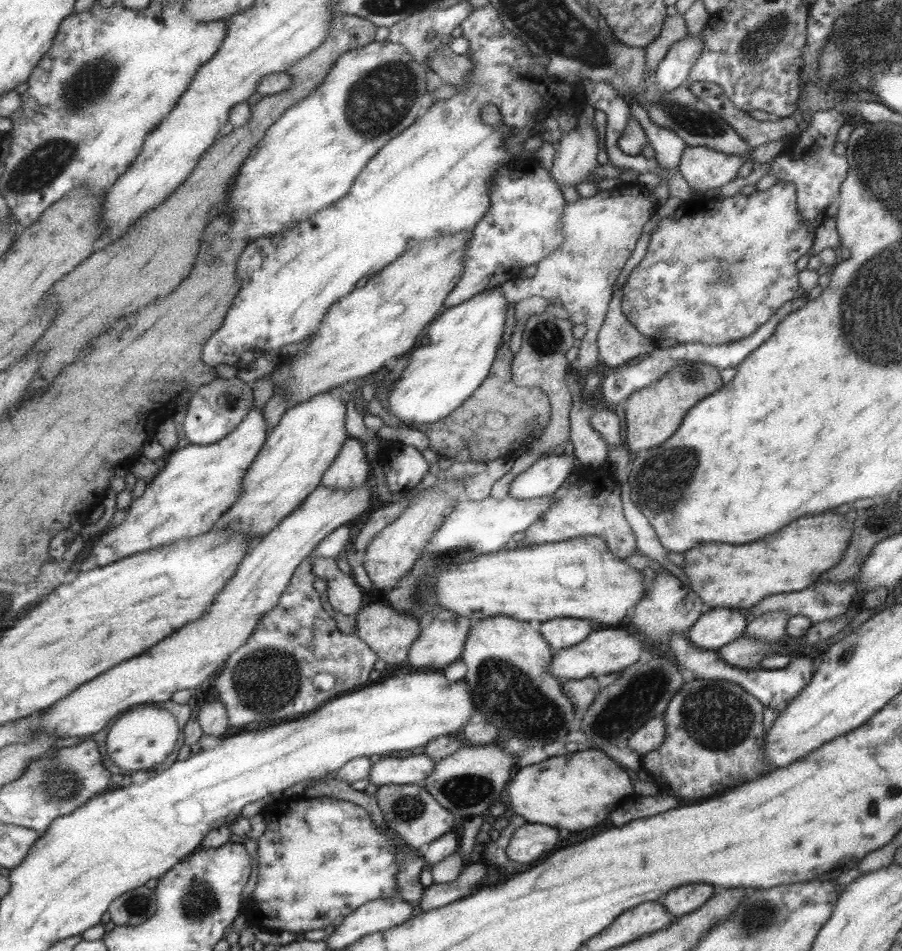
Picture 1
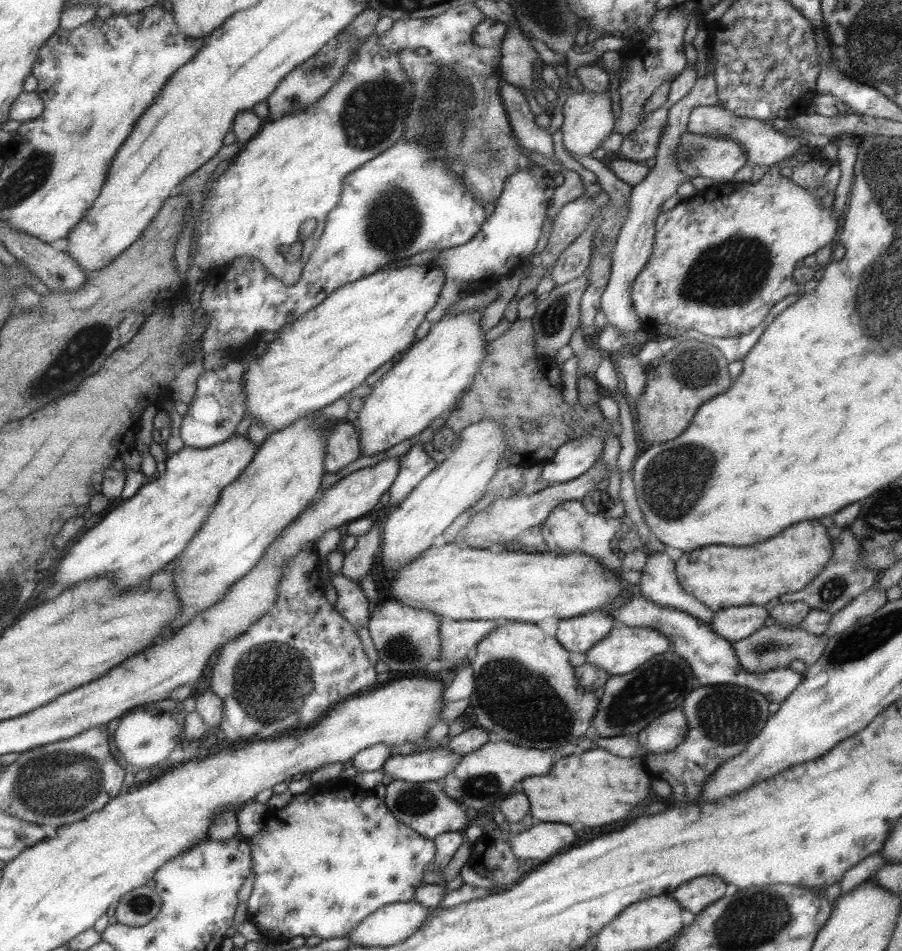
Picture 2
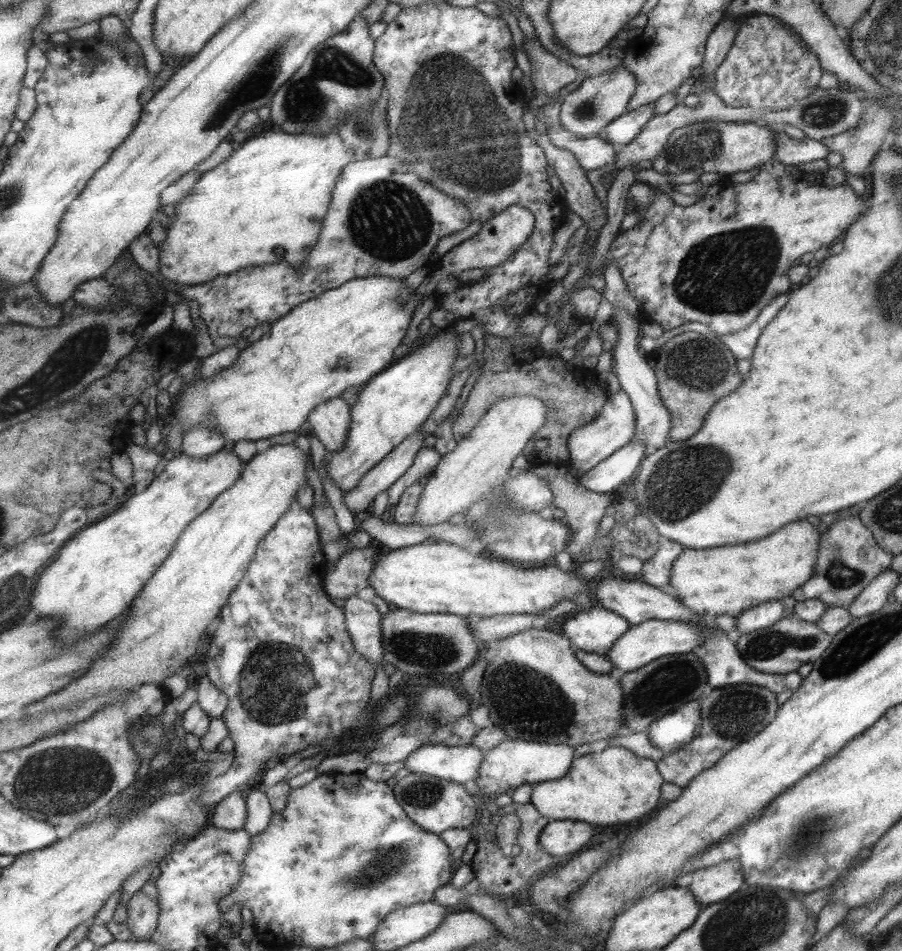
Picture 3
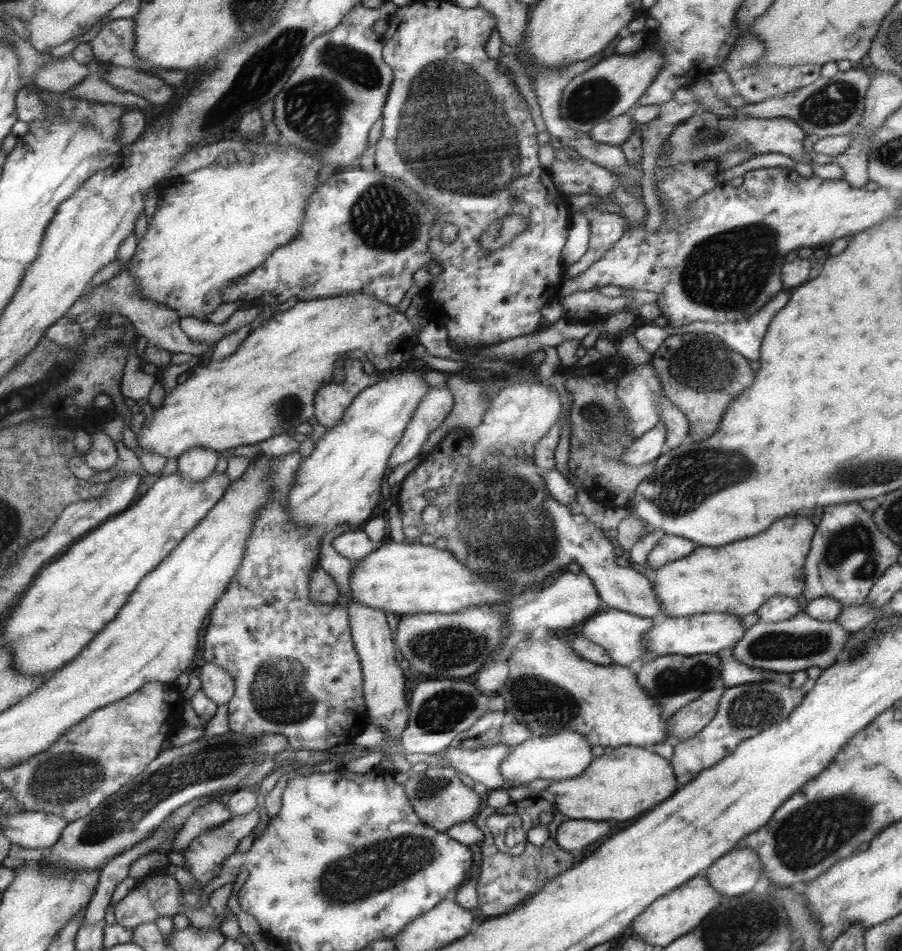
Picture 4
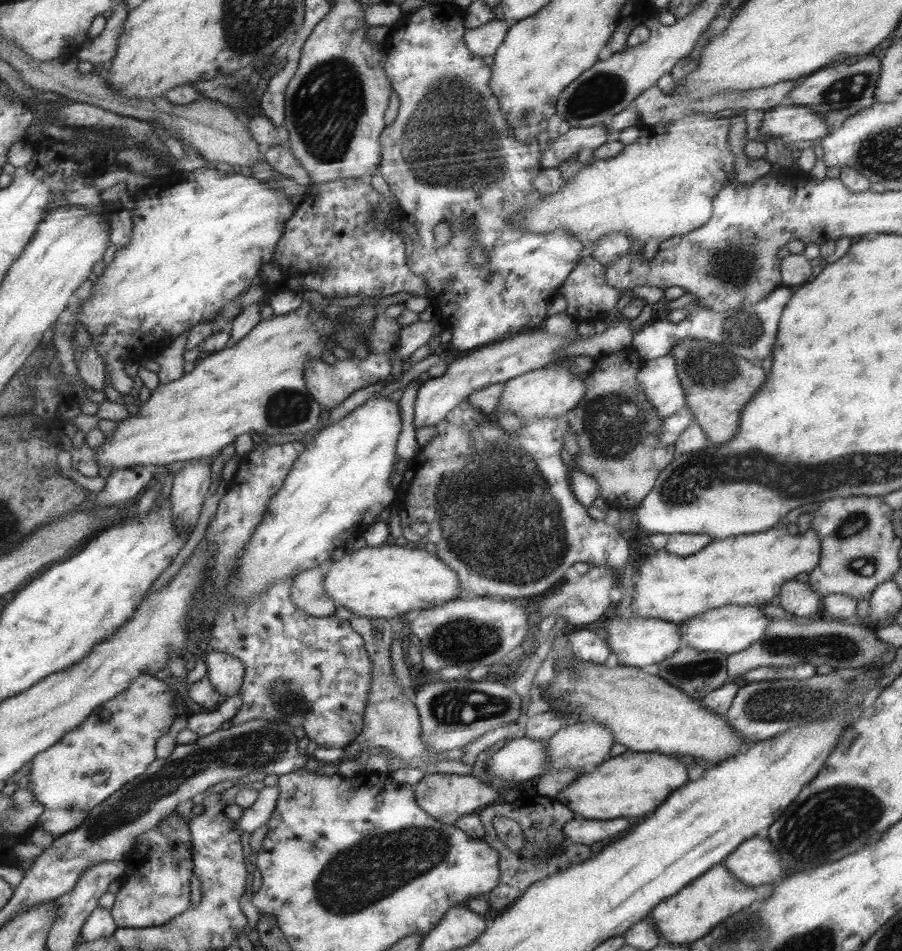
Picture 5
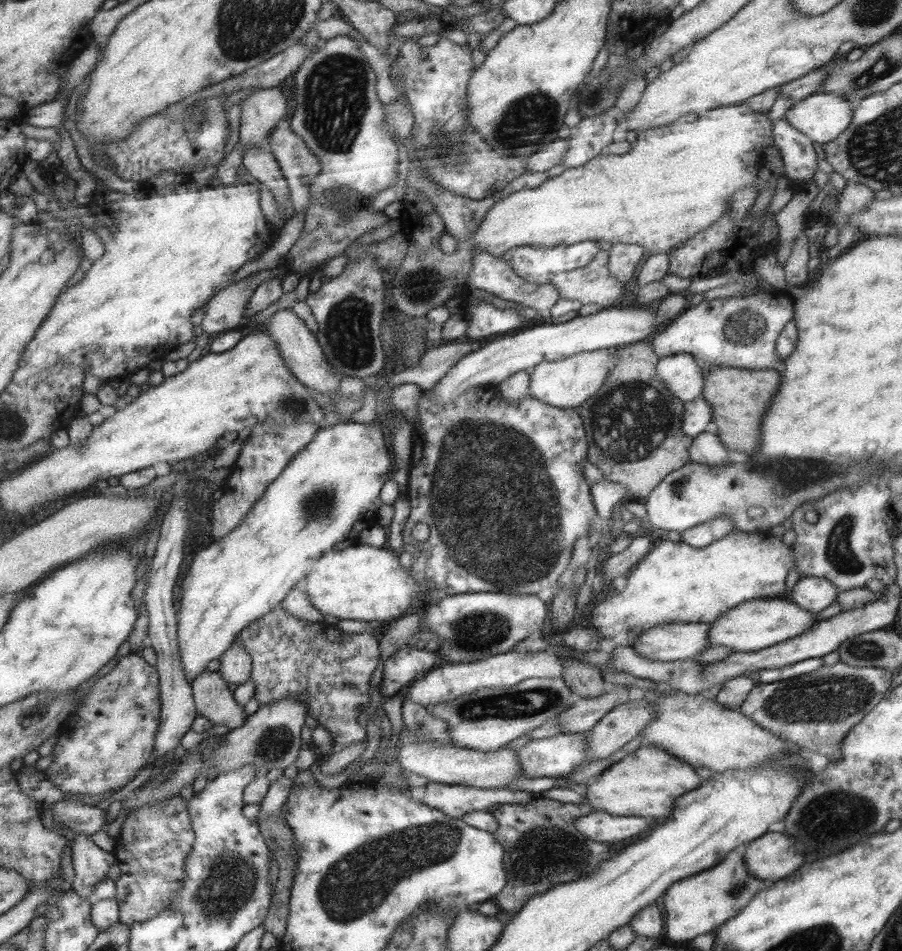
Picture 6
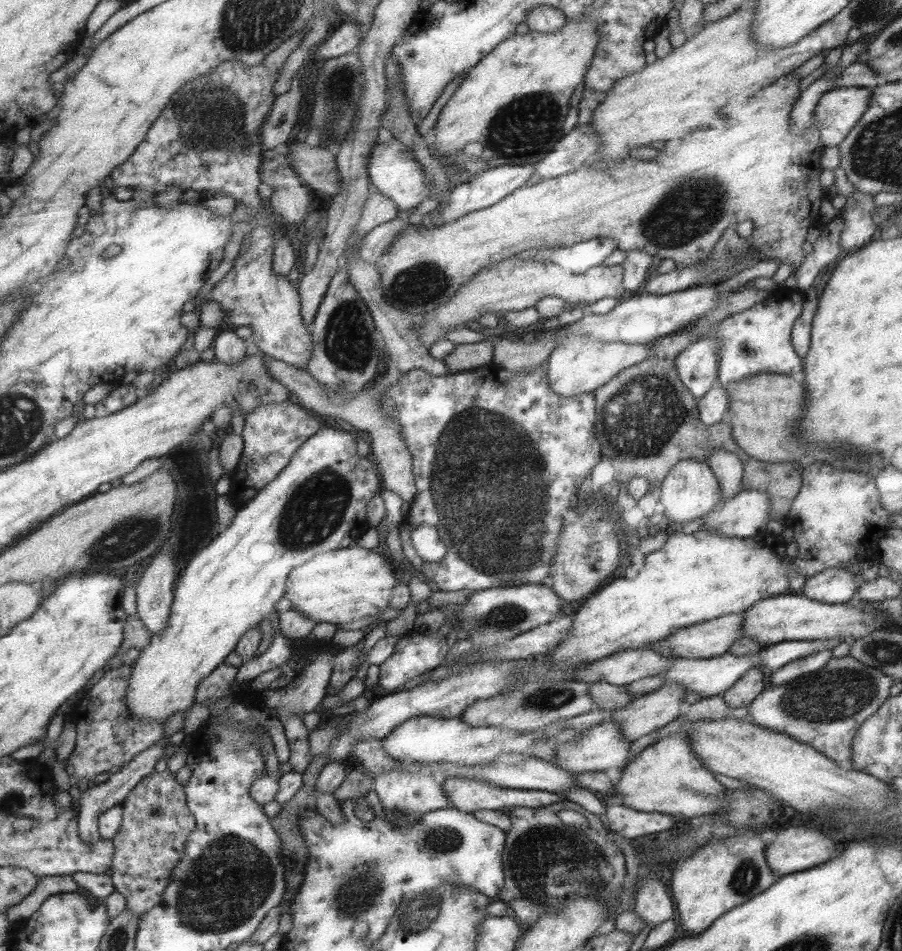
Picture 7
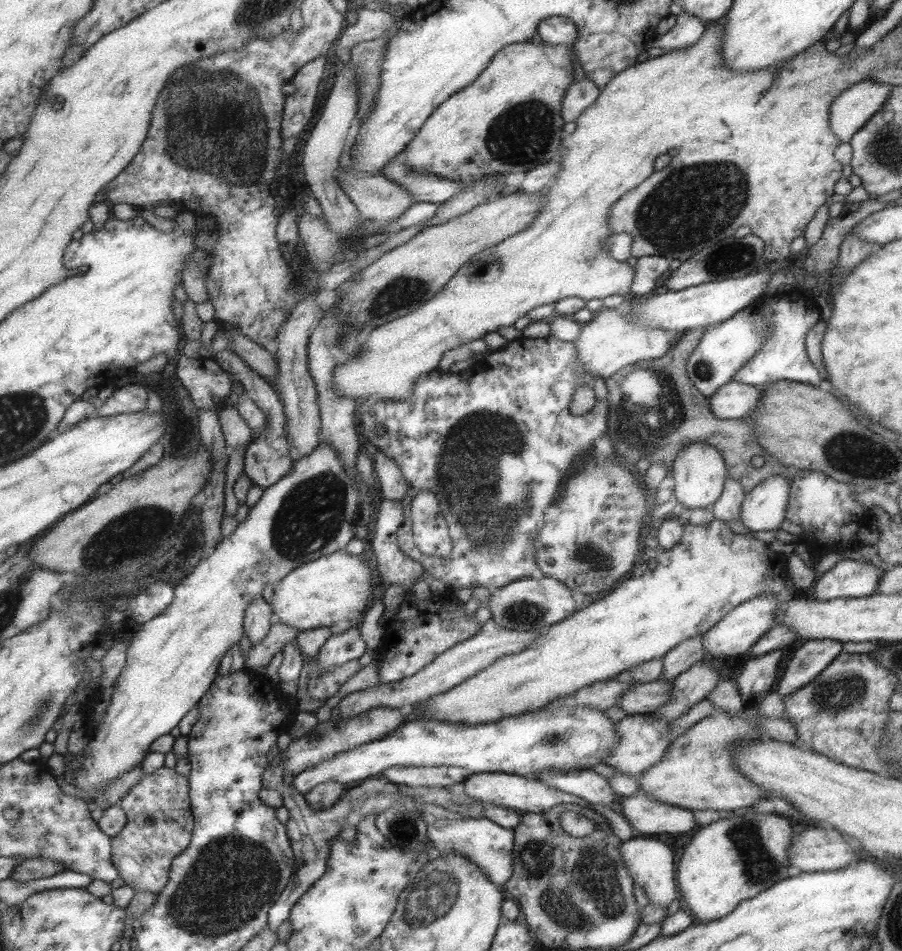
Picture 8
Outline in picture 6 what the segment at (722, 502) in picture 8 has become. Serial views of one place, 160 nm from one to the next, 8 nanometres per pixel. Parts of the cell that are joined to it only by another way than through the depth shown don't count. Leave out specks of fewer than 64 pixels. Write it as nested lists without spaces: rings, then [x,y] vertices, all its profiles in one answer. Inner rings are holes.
[[[712,428],[696,434],[687,447],[689,460],[706,465],[731,463],[727,460],[726,447],[721,444],[719,437]]]

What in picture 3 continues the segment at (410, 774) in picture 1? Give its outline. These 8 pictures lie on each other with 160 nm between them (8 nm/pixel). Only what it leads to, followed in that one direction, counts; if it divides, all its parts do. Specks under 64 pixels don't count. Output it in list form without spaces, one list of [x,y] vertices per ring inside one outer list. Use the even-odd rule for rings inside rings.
[[[423,745],[410,752],[403,760],[404,768],[412,774],[428,775],[447,781],[472,785],[482,751],[474,746]]]

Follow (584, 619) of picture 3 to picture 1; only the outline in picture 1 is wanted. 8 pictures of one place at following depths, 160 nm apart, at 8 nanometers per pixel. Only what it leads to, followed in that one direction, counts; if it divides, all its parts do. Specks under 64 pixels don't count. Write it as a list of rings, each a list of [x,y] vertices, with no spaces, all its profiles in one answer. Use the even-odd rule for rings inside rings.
[[[558,618],[547,620],[539,626],[539,633],[553,652],[581,642],[597,626],[587,620]]]

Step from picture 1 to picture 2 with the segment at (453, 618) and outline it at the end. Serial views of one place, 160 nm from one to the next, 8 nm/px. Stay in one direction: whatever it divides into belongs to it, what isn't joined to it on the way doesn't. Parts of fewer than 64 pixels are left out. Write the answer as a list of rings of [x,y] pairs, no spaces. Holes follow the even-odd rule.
[[[447,617],[440,618],[438,660],[442,664],[448,662],[465,662],[465,653],[473,648],[488,634],[499,626],[498,620],[453,620]]]

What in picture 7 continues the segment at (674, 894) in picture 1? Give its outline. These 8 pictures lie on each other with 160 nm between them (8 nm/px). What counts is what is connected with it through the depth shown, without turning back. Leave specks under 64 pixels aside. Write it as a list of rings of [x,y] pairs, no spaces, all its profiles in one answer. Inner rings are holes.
[[[785,828],[773,841],[764,844],[764,857],[769,870],[777,876],[799,872],[824,863],[835,854],[829,836],[811,828]]]

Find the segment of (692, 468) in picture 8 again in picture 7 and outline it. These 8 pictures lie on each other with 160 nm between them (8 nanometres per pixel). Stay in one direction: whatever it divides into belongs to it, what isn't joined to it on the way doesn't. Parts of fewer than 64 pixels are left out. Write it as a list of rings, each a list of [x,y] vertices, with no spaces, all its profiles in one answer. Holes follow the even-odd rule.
[[[691,458],[679,460],[675,466],[672,466],[656,492],[657,499],[659,499],[659,510],[662,510],[664,517],[669,521],[669,526],[675,522],[683,524],[683,522],[697,520],[707,515],[707,512],[721,501],[719,483],[710,472],[710,468],[704,461]]]

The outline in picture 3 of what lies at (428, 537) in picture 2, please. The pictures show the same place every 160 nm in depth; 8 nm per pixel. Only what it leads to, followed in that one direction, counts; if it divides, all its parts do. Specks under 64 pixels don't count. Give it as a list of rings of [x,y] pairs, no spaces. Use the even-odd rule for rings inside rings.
[[[509,396],[496,402],[477,421],[477,424],[467,433],[466,437],[456,441],[456,446],[449,453],[440,455],[439,462],[430,472],[423,492],[415,508],[413,523],[420,527],[429,527],[447,523],[454,514],[463,513],[475,501],[479,501],[498,484],[508,477],[511,462],[523,450],[525,443],[532,434],[544,423],[545,407],[534,396]]]

